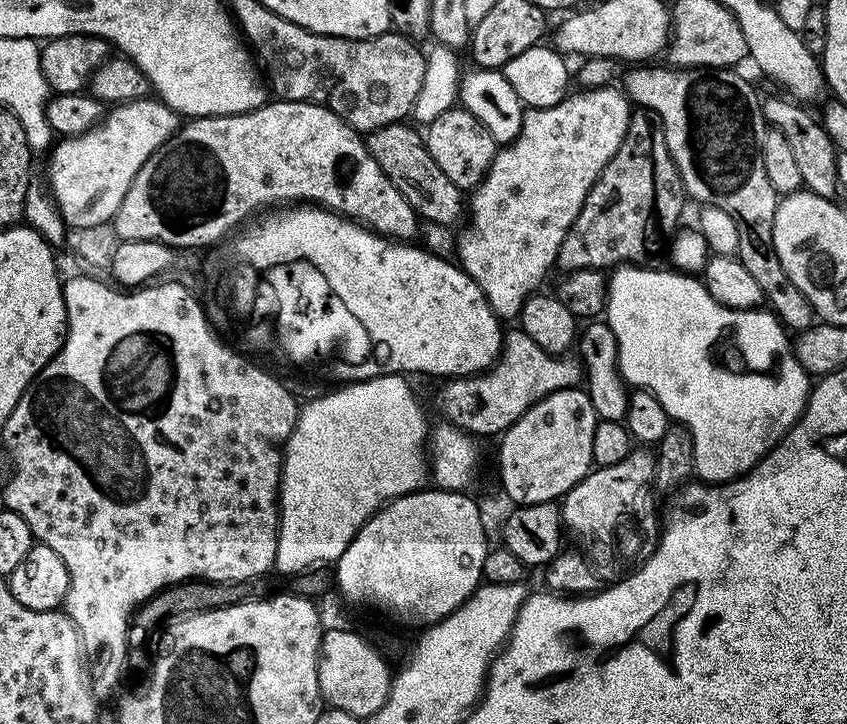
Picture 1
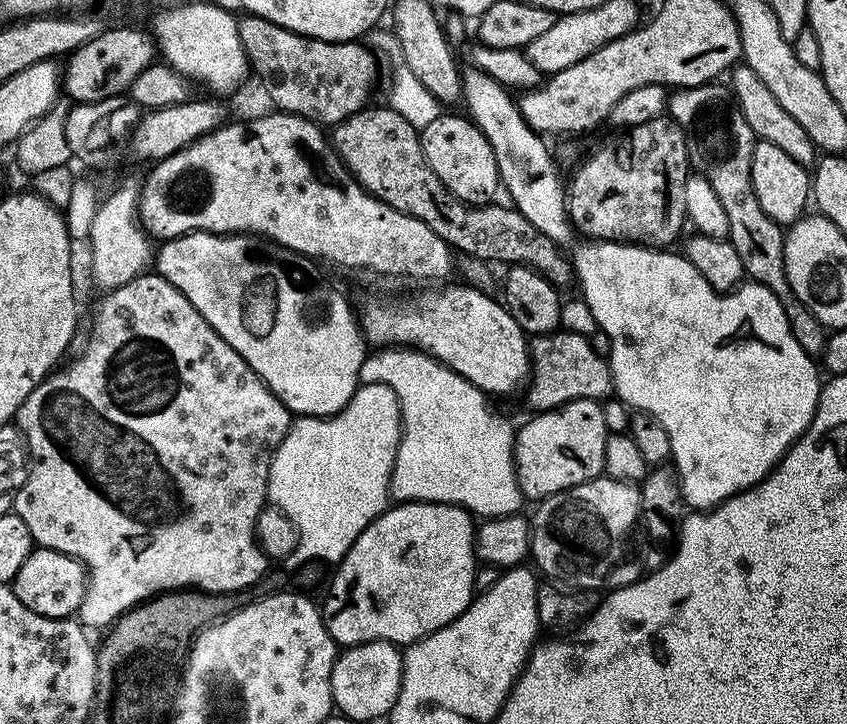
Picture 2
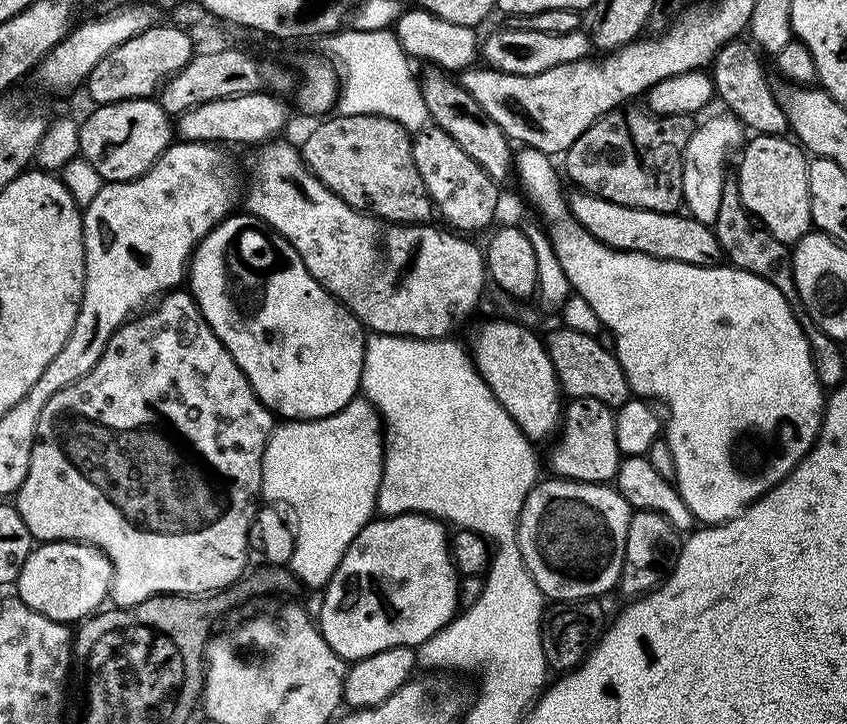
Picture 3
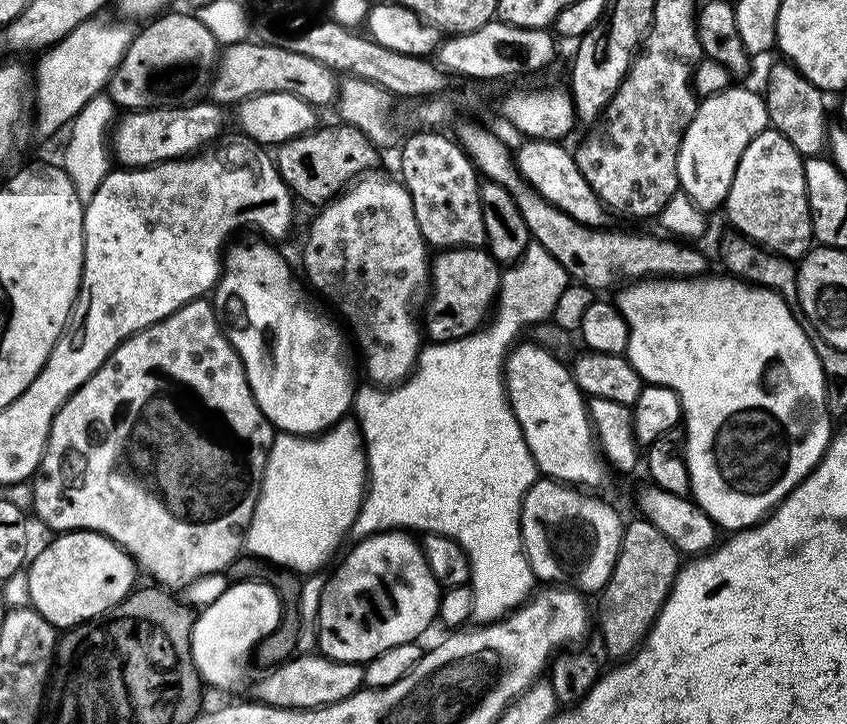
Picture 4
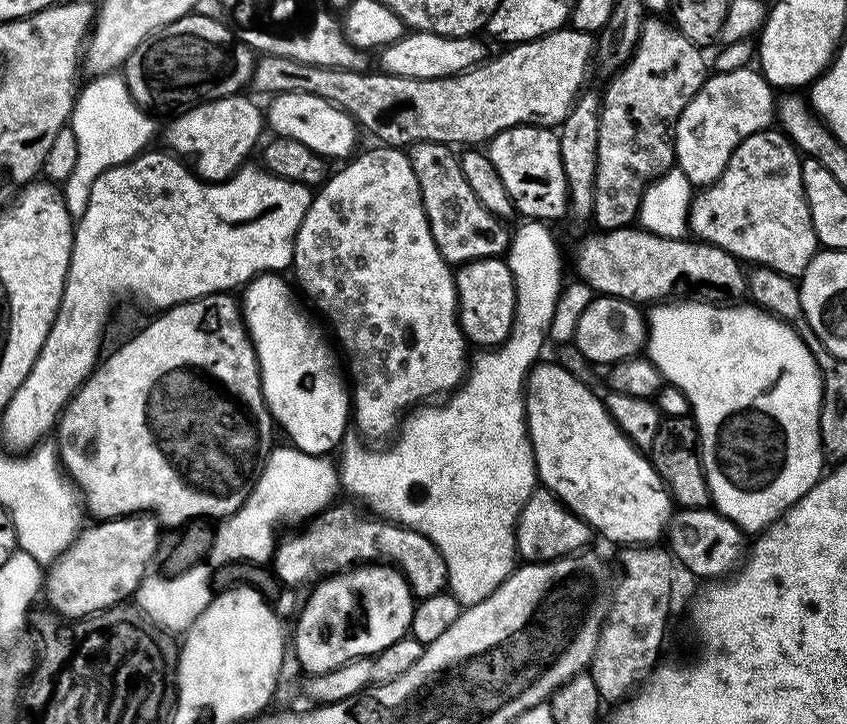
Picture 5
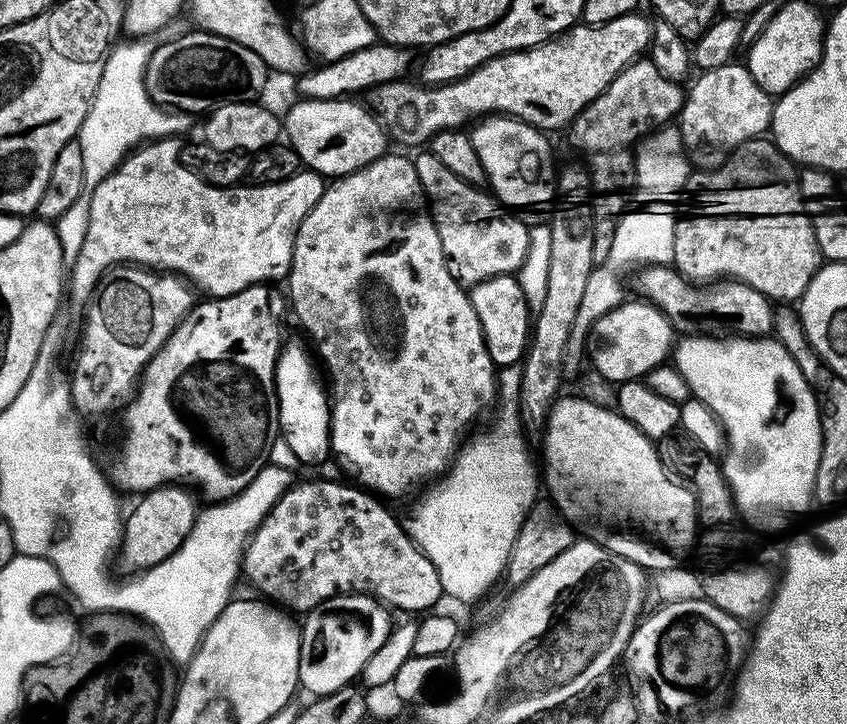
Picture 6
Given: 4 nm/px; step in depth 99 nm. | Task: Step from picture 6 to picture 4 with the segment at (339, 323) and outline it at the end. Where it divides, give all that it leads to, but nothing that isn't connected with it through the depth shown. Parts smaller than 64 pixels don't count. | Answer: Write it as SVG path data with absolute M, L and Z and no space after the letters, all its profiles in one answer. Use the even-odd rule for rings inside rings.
M368 174L365 175L363 178L357 179L355 182L348 185L347 188L343 189L341 191L340 195L336 197L335 200L328 201L327 204L323 205L319 209L320 212L317 214L316 217L312 220L312 225L308 228L308 237L304 240L304 272L306 275L308 275L307 283L311 285L313 284L314 287L317 288L318 291L321 292L324 296L329 296L330 299L332 299L332 304L334 307L337 308L338 311L341 312L342 315L345 316L346 319L348 319L348 324L350 327L352 327L352 332L354 335L356 335L356 344L358 347L360 347L360 352L362 355L364 355L364 364L366 367L368 367L368 376L367 379L372 382L399 382L405 377L411 373L412 369L416 367L416 359L420 357L420 350L422 347L422 324L421 321L418 319L418 312L416 316L416 299L420 296L420 291L425 291L426 285L429 283L430 280L430 249L427 244L425 244L424 239L422 238L422 234L420 233L420 227L418 226L418 218L414 218L414 202L410 202L410 194L406 191L404 188L403 183L399 179L393 178L391 180L388 176L376 176L377 174Z

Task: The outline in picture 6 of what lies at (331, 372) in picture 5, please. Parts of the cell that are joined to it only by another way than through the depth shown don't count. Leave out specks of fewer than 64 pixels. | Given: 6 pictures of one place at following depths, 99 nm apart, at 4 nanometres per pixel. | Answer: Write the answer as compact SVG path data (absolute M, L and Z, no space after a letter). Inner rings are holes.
M285 343L283 347L280 349L280 357L276 360L276 401L278 402L278 406L280 407L280 423L278 425L279 431L282 433L284 432L284 440L286 443L288 443L288 448L290 451L293 452L294 455L297 456L300 460L305 460L306 463L312 464L315 462L316 459L319 458L320 455L323 454L323 452L327 453L330 448L330 425L332 423L332 414L330 411L330 396L329 393L326 391L324 393L324 384L325 381L322 379L320 381L320 376L318 373L316 373L316 368L314 365L312 365L313 357L310 355L309 352L306 349L303 348L300 344L288 344Z

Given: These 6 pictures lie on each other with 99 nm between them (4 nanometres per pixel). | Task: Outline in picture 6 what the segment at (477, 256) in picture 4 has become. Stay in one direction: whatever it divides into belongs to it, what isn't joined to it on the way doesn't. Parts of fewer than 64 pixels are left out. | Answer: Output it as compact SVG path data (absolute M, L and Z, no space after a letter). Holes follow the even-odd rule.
M512 274L486 278L482 282L471 285L470 295L474 306L474 314L478 314L478 322L484 331L484 341L493 364L497 366L517 365L524 358L525 352L528 351L530 339L530 316L528 320L530 306L526 302L519 279Z

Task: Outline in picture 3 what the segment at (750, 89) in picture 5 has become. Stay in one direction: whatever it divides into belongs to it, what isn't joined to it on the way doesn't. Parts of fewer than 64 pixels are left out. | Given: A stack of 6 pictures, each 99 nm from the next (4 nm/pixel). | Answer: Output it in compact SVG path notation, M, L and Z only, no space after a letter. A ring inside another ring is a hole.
M731 114L723 115L710 117L701 128L699 125L693 131L692 137L686 142L682 162L683 207L687 215L709 226L715 225L718 206L722 206L722 190L726 179L724 167L728 164L728 151L736 147L739 149L746 140L746 129L739 118Z

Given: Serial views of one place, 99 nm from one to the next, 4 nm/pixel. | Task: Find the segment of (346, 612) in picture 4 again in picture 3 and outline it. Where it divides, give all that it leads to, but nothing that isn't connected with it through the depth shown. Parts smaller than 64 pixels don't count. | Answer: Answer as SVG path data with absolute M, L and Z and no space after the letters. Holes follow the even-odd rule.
M403 512L400 516L373 518L354 542L350 542L338 570L328 579L322 592L324 601L320 604L318 627L329 646L346 662L361 660L387 648L415 649L457 615L459 582L456 564L452 561L449 529L436 517Z

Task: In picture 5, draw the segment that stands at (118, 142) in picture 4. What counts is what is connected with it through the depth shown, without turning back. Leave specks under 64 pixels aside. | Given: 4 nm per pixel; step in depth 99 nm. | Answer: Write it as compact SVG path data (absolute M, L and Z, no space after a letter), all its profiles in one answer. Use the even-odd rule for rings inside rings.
M237 94L208 100L173 115L173 120L162 128L162 136L164 132L164 140L168 143L165 144L167 151L187 161L191 171L205 182L227 180L247 161L244 159L251 154L252 147L261 143L260 131L265 131L266 128L266 116L261 105L259 108L246 97L247 95Z

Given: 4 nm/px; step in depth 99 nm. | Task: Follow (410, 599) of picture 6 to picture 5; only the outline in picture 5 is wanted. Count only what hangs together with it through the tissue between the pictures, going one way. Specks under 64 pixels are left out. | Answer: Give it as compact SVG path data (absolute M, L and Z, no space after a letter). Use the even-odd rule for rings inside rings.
M333 503L305 523L302 532L296 532L285 540L283 537L277 543L270 564L281 585L311 585L321 574L335 574L353 566L383 562L397 568L408 579L417 597L433 596L448 588L448 566L430 538L412 528L403 528L401 524L365 514L355 503L340 503Z

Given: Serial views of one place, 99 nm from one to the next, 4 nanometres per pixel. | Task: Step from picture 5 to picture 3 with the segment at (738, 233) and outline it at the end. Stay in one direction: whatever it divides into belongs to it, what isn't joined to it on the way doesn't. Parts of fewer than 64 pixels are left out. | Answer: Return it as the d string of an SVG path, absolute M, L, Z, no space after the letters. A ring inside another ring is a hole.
M753 135L743 145L740 154L738 183L745 210L759 221L779 244L795 246L813 227L810 214L809 157L796 140L787 135Z

